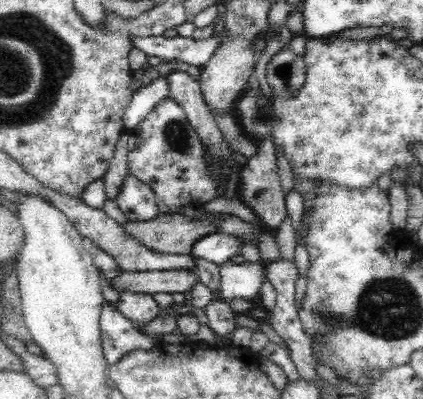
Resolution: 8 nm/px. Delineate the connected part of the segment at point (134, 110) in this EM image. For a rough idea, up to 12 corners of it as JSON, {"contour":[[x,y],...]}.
{"contour":[[160,75],[132,95],[124,110],[125,130],[135,128],[169,97],[168,76]]}

